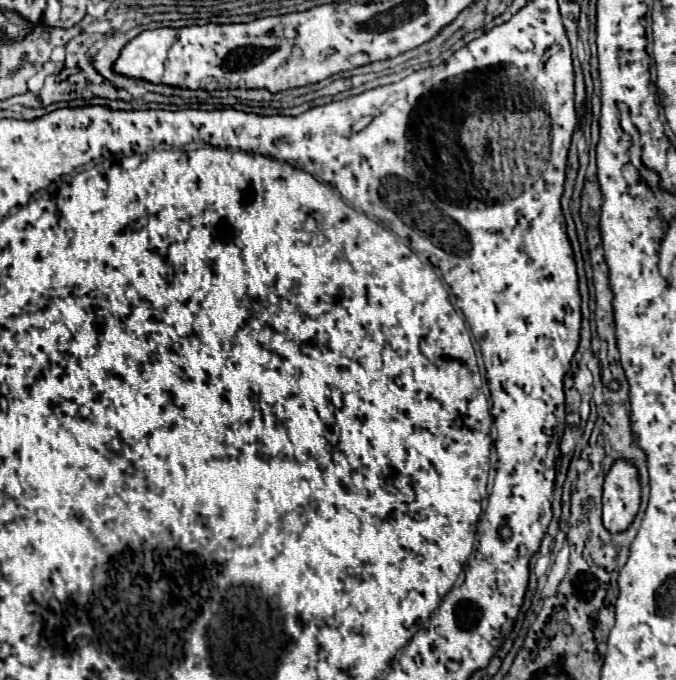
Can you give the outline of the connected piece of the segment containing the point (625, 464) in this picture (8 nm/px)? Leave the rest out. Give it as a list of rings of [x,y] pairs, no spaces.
[[[618,458],[604,480],[604,528],[610,534],[628,530],[640,510],[640,500],[642,488],[634,462]]]

